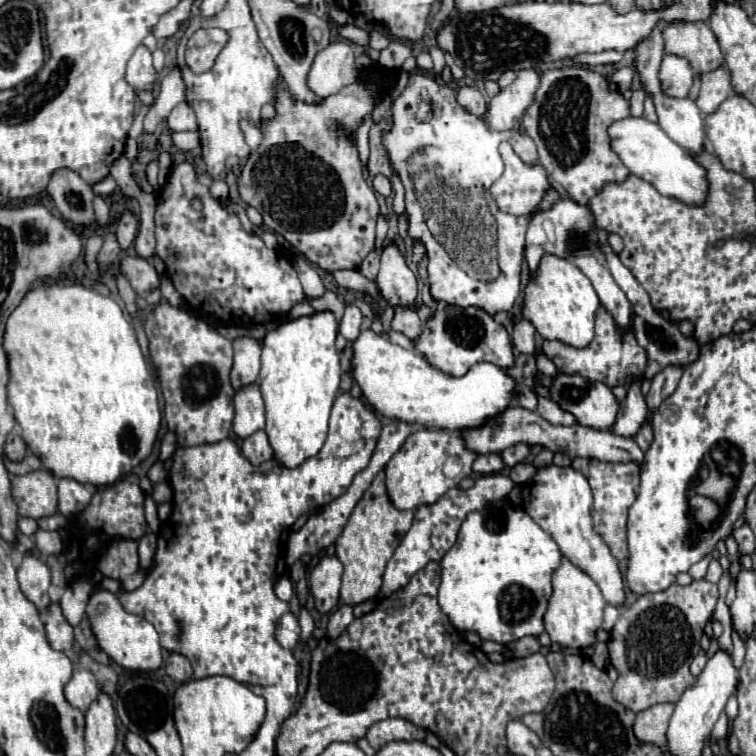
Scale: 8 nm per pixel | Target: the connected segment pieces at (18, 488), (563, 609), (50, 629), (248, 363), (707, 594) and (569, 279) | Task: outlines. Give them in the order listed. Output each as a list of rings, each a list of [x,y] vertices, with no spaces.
[[[38,469],[20,477],[12,477],[12,497],[22,517],[50,517],[56,513],[58,481],[46,469]]]
[[[566,557],[562,559],[562,565],[554,571],[552,577],[552,597],[548,601],[548,611],[544,617],[546,633],[550,635],[552,643],[558,643],[562,647],[572,649],[584,649],[596,643],[596,631],[602,627],[602,615],[604,615],[604,597],[598,589],[598,585],[578,567],[574,567]]]
[[[50,603],[48,613],[46,613],[46,637],[52,649],[58,651],[68,651],[74,645],[74,635],[72,635],[72,625],[64,619],[62,609],[58,603]]]
[[[240,337],[234,341],[234,367],[230,381],[234,391],[258,381],[260,373],[260,343],[250,337]]]
[[[700,579],[692,581],[686,587],[674,583],[670,585],[670,589],[662,593],[642,595],[636,599],[636,603],[624,609],[608,639],[608,657],[614,669],[618,671],[612,697],[634,713],[640,713],[656,703],[668,703],[668,701],[676,703],[678,697],[694,683],[694,677],[690,673],[690,663],[700,651],[700,637],[704,633],[704,625],[710,621],[714,613],[716,601],[718,601],[718,587],[706,579]]]
[[[546,255],[540,261],[538,273],[530,279],[524,297],[524,317],[536,327],[542,339],[562,341],[572,347],[588,347],[594,339],[594,317],[600,309],[600,299],[590,279],[568,259]]]

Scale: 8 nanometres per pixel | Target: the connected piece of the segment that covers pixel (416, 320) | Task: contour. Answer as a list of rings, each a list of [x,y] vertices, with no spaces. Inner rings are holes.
[[[396,309],[392,319],[392,329],[398,333],[404,333],[410,341],[416,341],[424,329],[420,317],[414,309]]]

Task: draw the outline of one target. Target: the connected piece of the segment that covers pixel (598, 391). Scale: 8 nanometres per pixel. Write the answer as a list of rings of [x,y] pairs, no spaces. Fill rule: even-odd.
[[[558,371],[556,377],[546,387],[548,387],[550,399],[554,403],[558,403],[564,411],[572,413],[580,425],[594,427],[594,429],[610,429],[610,425],[614,423],[614,417],[618,413],[618,403],[614,399],[610,387],[606,387],[604,383],[588,381],[580,375],[568,375],[568,373]]]

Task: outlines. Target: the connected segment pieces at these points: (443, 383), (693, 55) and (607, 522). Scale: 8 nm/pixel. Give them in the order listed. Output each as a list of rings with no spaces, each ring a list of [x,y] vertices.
[[[372,329],[360,331],[352,343],[352,379],[360,385],[364,399],[384,417],[400,419],[428,429],[464,431],[482,425],[494,413],[508,407],[514,397],[514,379],[490,363],[476,363],[464,377],[450,377],[414,351],[390,343]]]
[[[674,23],[662,29],[664,51],[684,57],[696,75],[710,73],[724,63],[716,35],[706,23]]]
[[[580,457],[572,461],[572,467],[580,471],[584,477],[588,477],[588,483],[592,487],[594,531],[610,547],[610,553],[616,559],[624,561],[628,557],[626,553],[626,515],[628,515],[628,507],[636,499],[636,489],[640,483],[640,467],[632,461],[630,463],[604,463],[598,459],[580,459]]]

